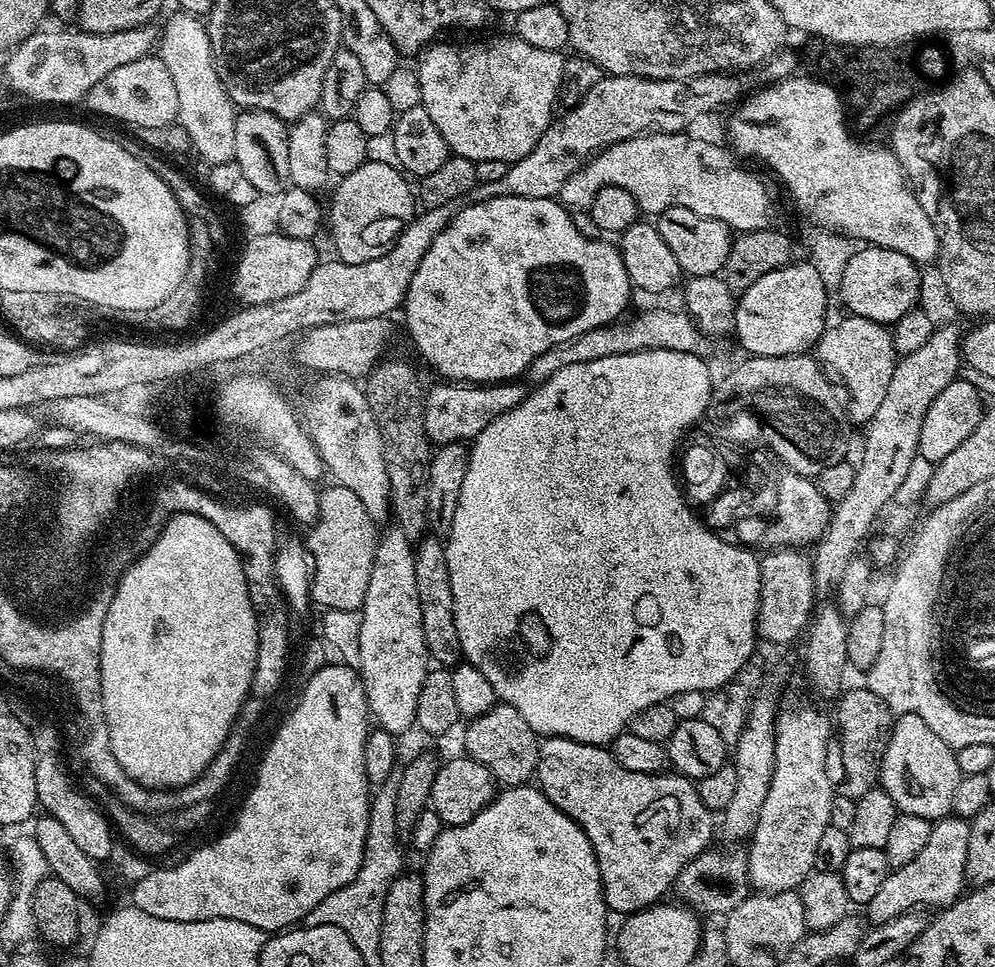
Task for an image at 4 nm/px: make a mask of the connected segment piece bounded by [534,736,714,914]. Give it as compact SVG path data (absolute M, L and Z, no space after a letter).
M549 736L541 743L534 780L544 796L562 814L578 822L586 838L590 838L590 846L598 858L604 901L613 913L641 912L663 901L680 871L713 843L714 816L702 802L693 781L679 774L634 774L634 770L618 766L607 747Z

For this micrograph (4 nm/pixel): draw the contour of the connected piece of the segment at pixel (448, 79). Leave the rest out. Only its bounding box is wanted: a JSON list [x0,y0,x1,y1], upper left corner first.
[416,34,565,164]

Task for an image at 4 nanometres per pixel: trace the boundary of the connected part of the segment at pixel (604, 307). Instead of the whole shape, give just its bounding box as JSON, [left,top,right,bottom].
[402,196,634,384]

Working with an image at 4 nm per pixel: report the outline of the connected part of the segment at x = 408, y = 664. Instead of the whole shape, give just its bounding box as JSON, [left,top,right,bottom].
[358,526,430,734]

